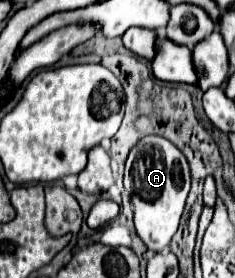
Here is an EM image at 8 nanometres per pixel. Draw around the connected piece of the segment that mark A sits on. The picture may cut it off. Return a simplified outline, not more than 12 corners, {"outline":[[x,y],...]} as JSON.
{"outline":[[143,136],[125,162],[135,228],[165,252],[191,188],[181,150]]}

